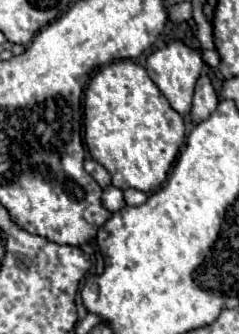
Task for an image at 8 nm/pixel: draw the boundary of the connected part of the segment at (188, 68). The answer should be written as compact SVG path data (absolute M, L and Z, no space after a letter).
M178 39L170 41L164 49L158 49L154 53L150 53L148 59L146 59L146 71L148 71L150 79L158 85L158 89L162 91L162 95L170 101L172 109L178 111L180 115L186 115L190 111L194 85L196 85L196 81L200 77L202 67L204 67L202 51L188 47L186 43L182 43Z

